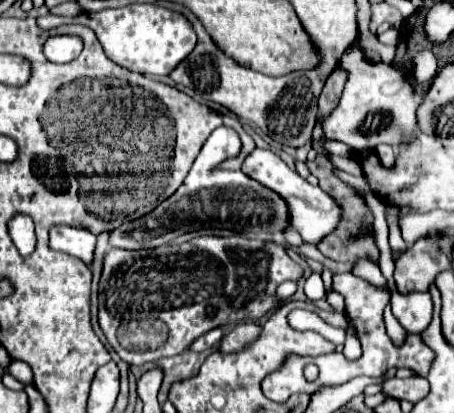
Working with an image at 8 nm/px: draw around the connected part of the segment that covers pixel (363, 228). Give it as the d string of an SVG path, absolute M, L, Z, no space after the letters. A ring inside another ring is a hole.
M324 135L320 142L312 142L313 148L317 151L318 155L315 161L311 161L311 163L307 163L307 165L309 165L311 173L317 175L319 187L325 189L327 193L333 193L333 197L337 197L337 203L339 203L341 207L345 207L345 217L341 219L341 225L337 227L337 233L329 235L329 237L327 237L325 241L321 241L321 245L317 245L317 247L319 247L319 251L321 251L325 257L329 257L329 259L333 259L333 261L355 263L357 259L369 257L369 259L373 259L373 263L379 263L379 249L377 249L377 245L375 245L375 229L373 229L373 213L371 213L371 209L367 207L365 199L363 199L359 193L355 193L353 187L349 187L347 183L343 183L343 181L335 175L335 165L333 165L333 163L327 159L327 155L325 155L325 150L322 147L323 140L326 140Z

